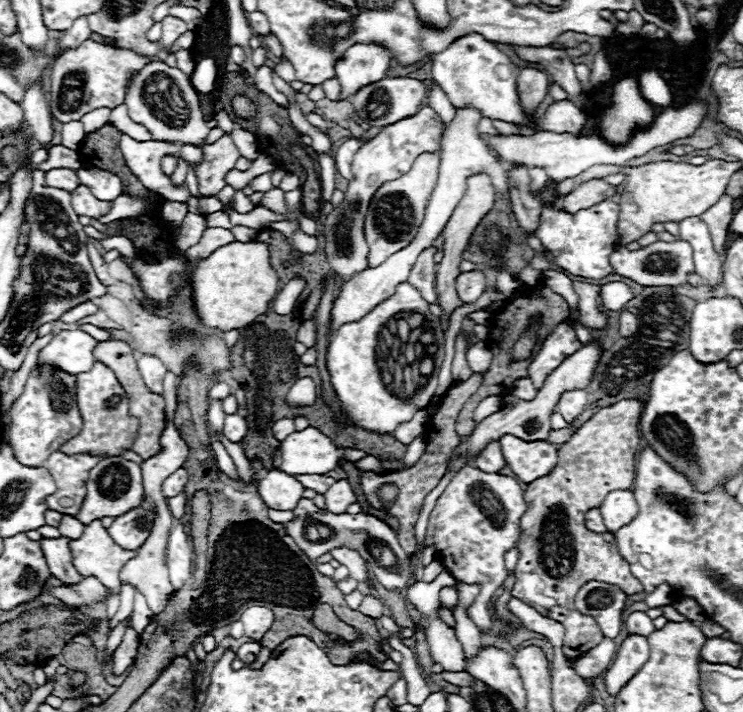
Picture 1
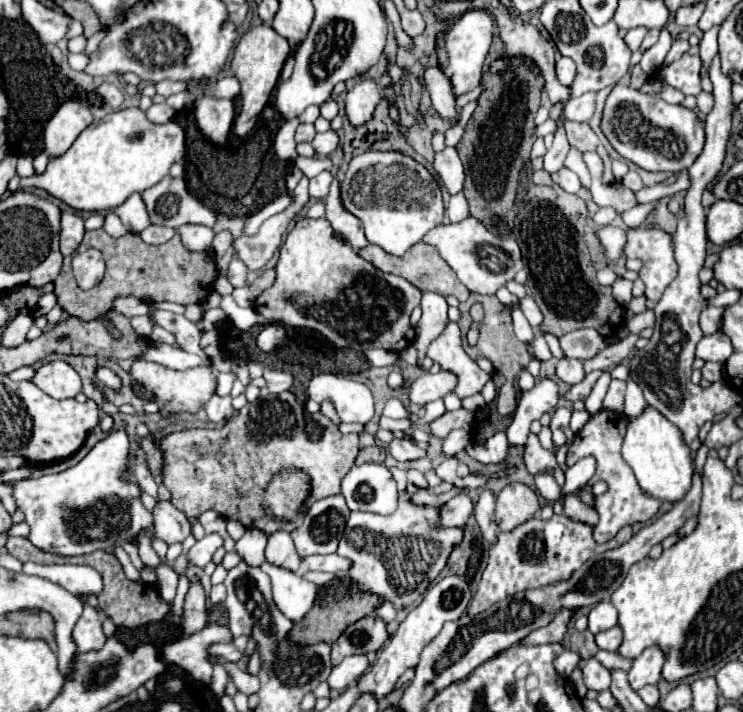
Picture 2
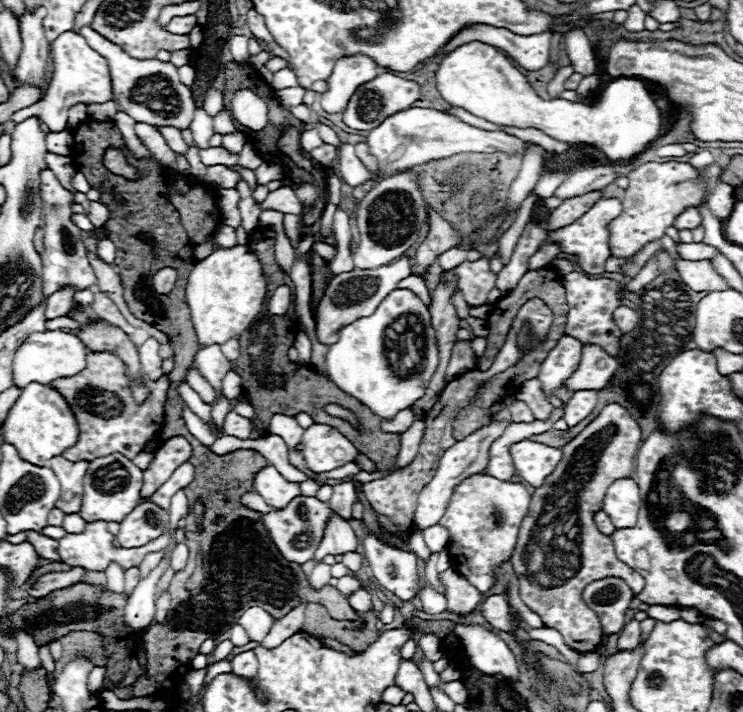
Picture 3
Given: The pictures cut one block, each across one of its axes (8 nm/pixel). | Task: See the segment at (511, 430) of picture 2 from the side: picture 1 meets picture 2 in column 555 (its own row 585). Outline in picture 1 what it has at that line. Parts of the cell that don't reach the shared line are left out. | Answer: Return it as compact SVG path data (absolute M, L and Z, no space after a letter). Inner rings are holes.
M302 498L298 502L298 506L292 510L294 514L294 520L286 522L284 528L286 528L286 534L298 544L298 548L314 562L318 556L326 554L330 548L334 546L340 546L340 544L348 544L350 548L354 548L368 564L370 564L370 572L374 574L374 580L378 584L382 584L386 590L390 592L402 592L404 588L410 586L410 558L404 554L402 546L398 544L398 536L394 534L394 530L384 524L382 520L370 516L370 514L332 514L328 510L320 510L314 506L312 500L308 498ZM308 524L324 524L328 526L330 530L330 536L324 538L324 540L318 540L318 542L310 542L306 538L306 526Z

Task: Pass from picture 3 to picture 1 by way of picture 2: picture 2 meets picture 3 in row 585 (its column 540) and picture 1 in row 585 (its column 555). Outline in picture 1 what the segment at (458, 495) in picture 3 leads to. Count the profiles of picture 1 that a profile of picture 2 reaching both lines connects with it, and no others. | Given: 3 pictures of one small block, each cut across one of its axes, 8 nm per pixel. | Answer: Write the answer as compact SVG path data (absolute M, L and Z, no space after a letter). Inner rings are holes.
M464 466L456 472L430 512L426 544L436 544L440 562L456 580L481 586L476 602L468 610L480 630L488 630L492 624L491 598L506 580L504 554L516 548L524 512L524 490L516 478L488 474L472 466Z

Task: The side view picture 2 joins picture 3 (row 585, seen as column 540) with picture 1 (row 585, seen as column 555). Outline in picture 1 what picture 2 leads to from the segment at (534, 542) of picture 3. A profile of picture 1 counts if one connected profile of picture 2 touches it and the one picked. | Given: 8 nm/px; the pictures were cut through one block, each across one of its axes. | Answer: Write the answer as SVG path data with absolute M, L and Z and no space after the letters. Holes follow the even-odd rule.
M620 400L612 406L598 410L584 426L580 426L576 430L576 434L566 444L560 446L560 450L558 450L560 462L556 464L556 468L550 474L534 480L534 484L528 484L526 492L524 492L524 500L526 500L528 508L520 520L520 528L522 528L520 540L518 540L520 558L516 564L516 584L514 584L512 596L522 600L524 604L532 606L534 610L538 610L542 616L548 616L548 618L560 622L566 628L564 654L570 658L582 656L584 652L588 652L590 648L600 644L604 638L596 620L574 608L574 596L586 582L597 580L617 585L627 595L642 592L642 582L632 576L630 566L618 554L614 534L610 534L610 532L596 534L596 532L588 530L584 524L586 512L592 508L598 508L608 492L632 486L634 474L636 474L634 456L640 448L640 430L638 430L640 412L642 412L642 404L638 400Z

